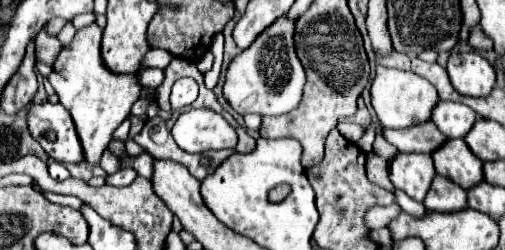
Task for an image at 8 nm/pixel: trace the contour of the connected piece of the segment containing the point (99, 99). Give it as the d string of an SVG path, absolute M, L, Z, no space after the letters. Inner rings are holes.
M96 22L86 28L80 28L74 40L60 50L52 66L52 74L48 76L52 88L60 98L60 104L70 112L74 120L76 132L84 146L86 162L90 164L100 164L100 158L108 148L108 142L112 140L114 130L122 124L124 118L130 116L130 108L138 100L142 90L140 72L144 70L140 68L134 74L114 74L102 62L100 42L102 42L102 28Z

